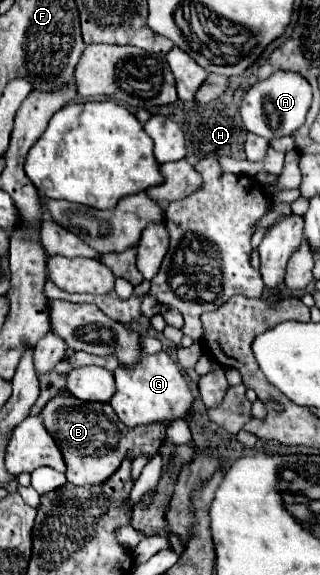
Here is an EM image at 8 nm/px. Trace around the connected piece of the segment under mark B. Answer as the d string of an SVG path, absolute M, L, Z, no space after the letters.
M58 396L48 402L48 406L42 410L44 426L46 430L56 438L64 458L66 458L66 478L68 482L76 486L86 486L86 484L104 484L122 464L124 458L138 458L138 456L148 456L152 458L164 438L164 428L162 426L150 426L142 430L130 430L122 426L118 420L110 420L104 414L104 408L100 406L98 410L86 408L86 402L74 398L74 396Z

